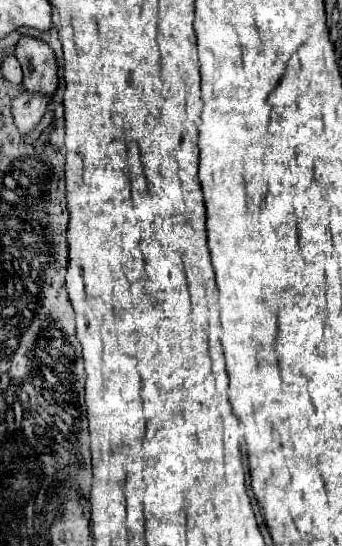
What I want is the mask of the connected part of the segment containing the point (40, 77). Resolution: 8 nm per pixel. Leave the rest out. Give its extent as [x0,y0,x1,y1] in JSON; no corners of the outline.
[16,38,58,96]

